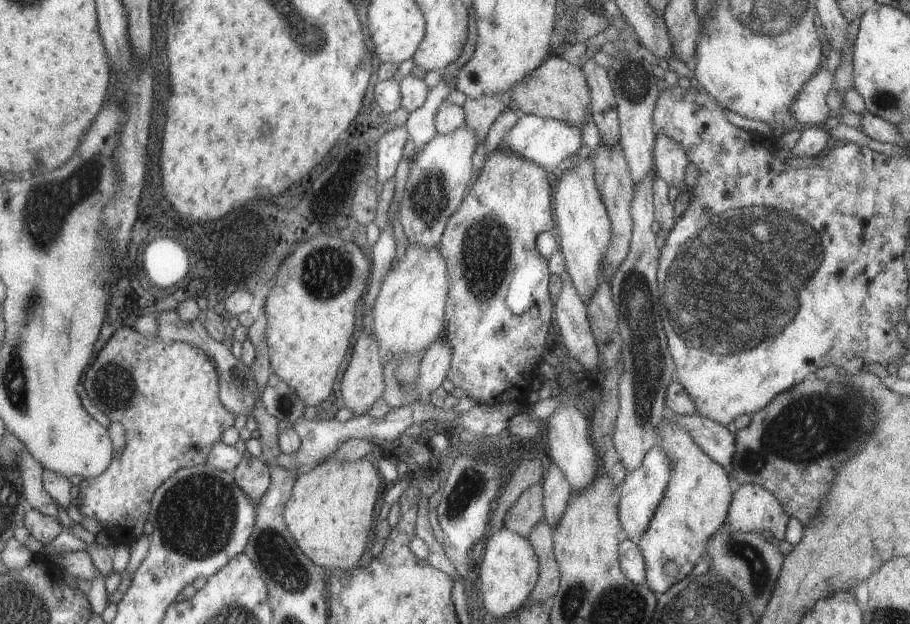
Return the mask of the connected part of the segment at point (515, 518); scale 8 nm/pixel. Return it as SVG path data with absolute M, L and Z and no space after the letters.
M541 483L528 487L505 514L504 526L523 537L528 537L532 529L545 516L543 498L544 493Z

